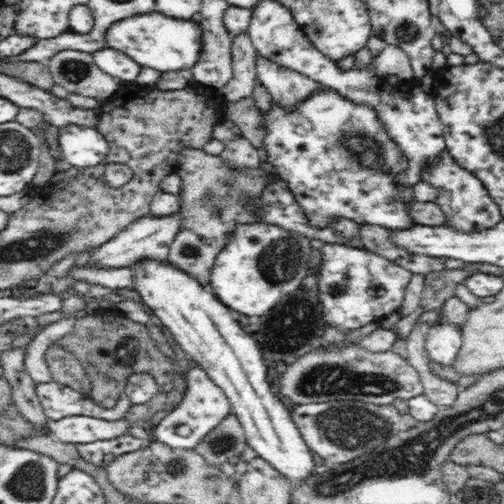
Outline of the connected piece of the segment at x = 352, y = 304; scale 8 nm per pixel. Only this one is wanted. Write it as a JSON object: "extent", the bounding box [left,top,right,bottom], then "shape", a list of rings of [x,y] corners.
{"extent":[318,243,412,330],"shape":[[[328,243],[321,251],[318,290],[324,320],[330,326],[356,330],[370,322],[383,320],[402,306],[412,272],[365,247]]]}

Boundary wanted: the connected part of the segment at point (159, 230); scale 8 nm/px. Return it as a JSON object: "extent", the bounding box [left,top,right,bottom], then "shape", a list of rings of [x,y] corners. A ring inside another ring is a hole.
{"extent":[90,213,181,268],"shape":[[[175,213],[170,216],[142,216],[138,220],[134,220],[130,226],[122,229],[116,236],[113,236],[108,242],[101,244],[92,251],[90,256],[90,267],[106,267],[106,268],[124,268],[134,265],[140,260],[162,260],[168,258],[168,248],[172,244],[178,230],[181,228],[181,213]]]}

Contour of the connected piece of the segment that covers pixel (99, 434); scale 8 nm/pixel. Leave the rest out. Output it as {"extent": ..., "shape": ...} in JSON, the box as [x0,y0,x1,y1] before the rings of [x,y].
{"extent":[47,416,129,444],"shape":[[[67,416],[60,420],[47,419],[48,432],[60,442],[86,444],[95,440],[110,440],[129,433],[128,420],[108,422],[90,416]]]}

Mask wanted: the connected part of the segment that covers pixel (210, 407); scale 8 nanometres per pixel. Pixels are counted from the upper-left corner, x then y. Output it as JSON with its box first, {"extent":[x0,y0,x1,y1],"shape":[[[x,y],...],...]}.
{"extent":[155,362,232,449],"shape":[[[191,362],[185,377],[187,388],[181,403],[167,413],[155,426],[156,440],[175,449],[194,449],[195,446],[232,413],[230,401],[224,391],[196,363]]]}

